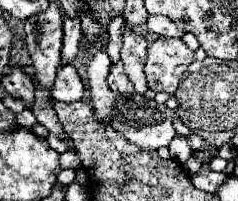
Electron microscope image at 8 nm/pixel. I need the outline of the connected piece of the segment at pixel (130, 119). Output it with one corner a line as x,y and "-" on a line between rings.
96,52
90,58
88,66
88,82
90,82
90,104
96,112
96,118
102,122
110,122
126,140
138,144
142,150
158,150
162,146
168,146
174,136
174,110
170,110
164,104
156,104
154,100
146,100
144,96
138,96
138,102
130,96
116,94
108,88
106,76
110,70
110,58
104,52

